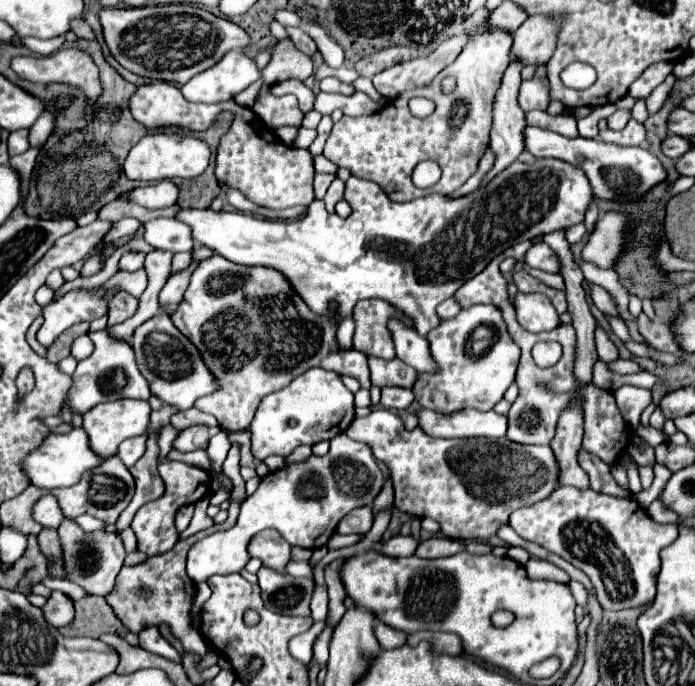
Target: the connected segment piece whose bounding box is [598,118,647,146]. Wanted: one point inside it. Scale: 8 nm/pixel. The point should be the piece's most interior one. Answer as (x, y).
(633, 134)

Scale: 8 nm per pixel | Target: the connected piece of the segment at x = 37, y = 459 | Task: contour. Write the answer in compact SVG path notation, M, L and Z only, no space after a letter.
M73 428L69 434L49 434L47 440L25 458L23 468L27 476L31 478L31 484L51 490L51 488L63 488L63 486L77 484L83 472L89 472L91 468L97 468L99 464L103 464L103 458L99 458L91 450L83 428Z

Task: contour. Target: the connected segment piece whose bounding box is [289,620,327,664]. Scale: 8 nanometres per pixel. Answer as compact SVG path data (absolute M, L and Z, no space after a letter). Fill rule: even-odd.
M327 620L311 626L307 632L295 636L289 644L289 650L291 650L291 656L309 664L311 662L311 648L313 648L313 642L315 642L315 636L319 636L319 632L323 632L323 624L327 624Z

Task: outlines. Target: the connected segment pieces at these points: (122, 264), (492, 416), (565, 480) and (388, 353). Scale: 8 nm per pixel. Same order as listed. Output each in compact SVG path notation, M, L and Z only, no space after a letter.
M125 252L119 260L119 270L137 272L137 270L143 268L143 260L145 260L143 252Z
M419 408L415 416L423 432L439 438L503 438L507 432L507 416L493 410L479 412L475 408L465 408L451 414L439 414L435 410Z
M569 406L557 424L557 434L551 442L551 450L559 464L559 484L587 488L589 476L579 466L578 452L583 439L583 414L579 406Z
M371 300L371 302L357 302L353 310L355 318L355 334L353 334L353 348L367 356L379 356L385 360L395 358L395 348L391 334L387 330L387 320L391 316L397 316L407 326L411 326L411 320L407 320L399 310L395 310L391 304L383 300Z

